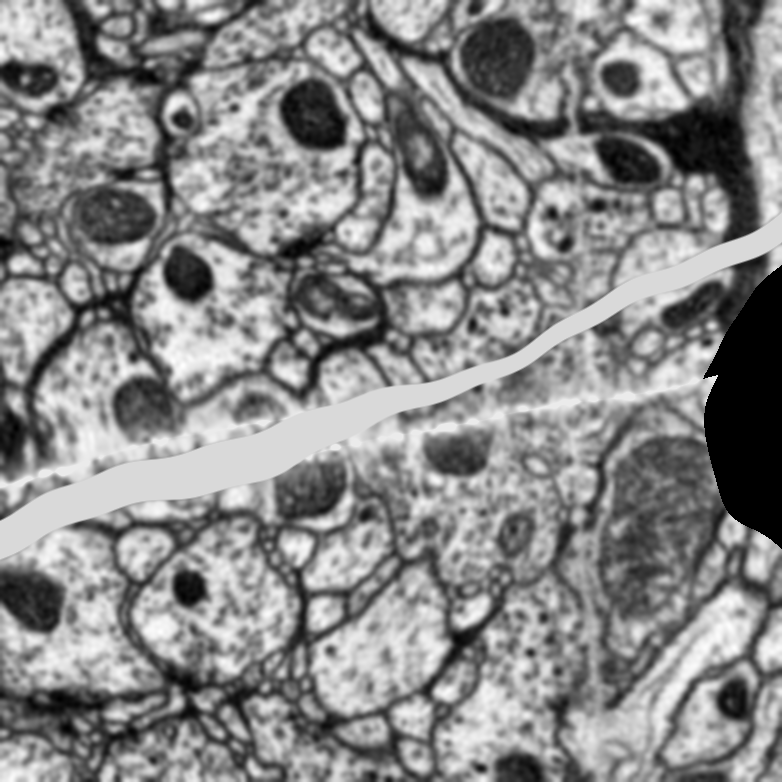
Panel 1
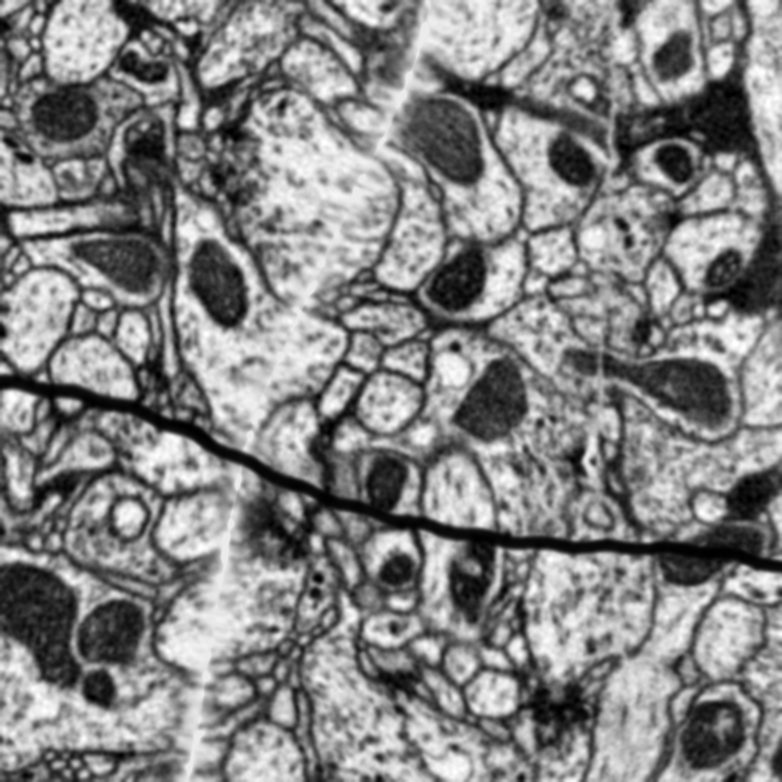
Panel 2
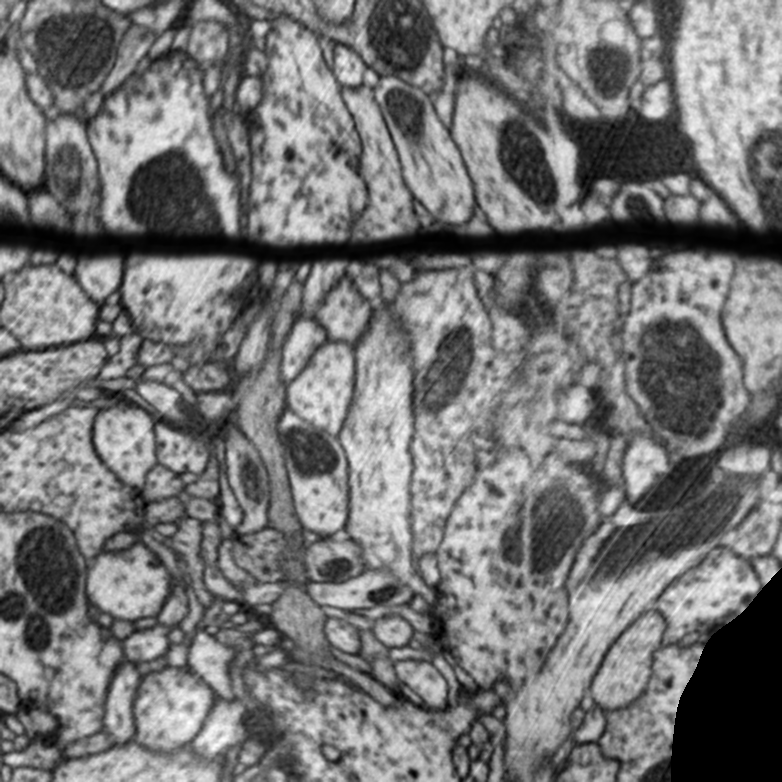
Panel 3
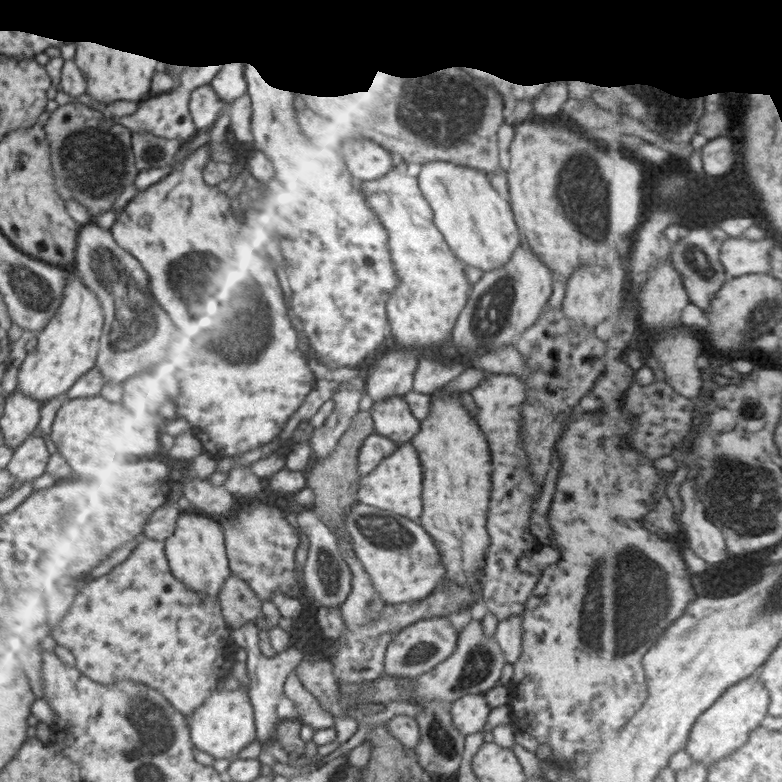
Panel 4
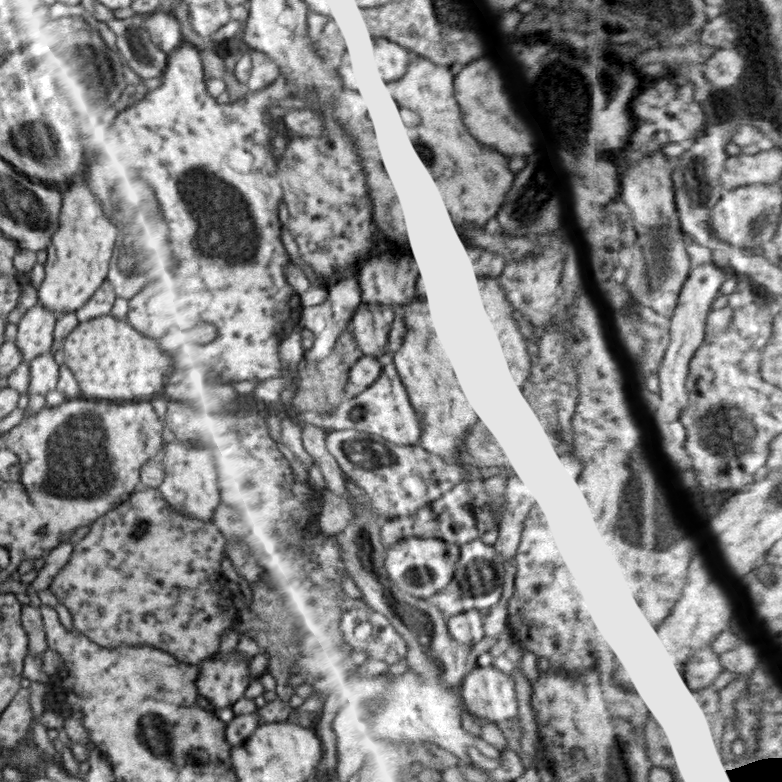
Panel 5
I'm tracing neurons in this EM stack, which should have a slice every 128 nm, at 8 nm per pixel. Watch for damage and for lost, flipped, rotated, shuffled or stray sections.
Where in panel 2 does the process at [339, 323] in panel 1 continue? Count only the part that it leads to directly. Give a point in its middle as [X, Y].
[391, 323]

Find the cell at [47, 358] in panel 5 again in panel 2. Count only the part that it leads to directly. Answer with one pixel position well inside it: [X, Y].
[16, 403]

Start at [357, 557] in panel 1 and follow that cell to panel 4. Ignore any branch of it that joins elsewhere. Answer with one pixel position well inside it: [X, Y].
[403, 565]

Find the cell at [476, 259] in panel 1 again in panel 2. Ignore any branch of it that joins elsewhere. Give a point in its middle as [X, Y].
[551, 252]

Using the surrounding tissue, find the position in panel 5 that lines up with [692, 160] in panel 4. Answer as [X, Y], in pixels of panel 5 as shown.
[692, 75]

